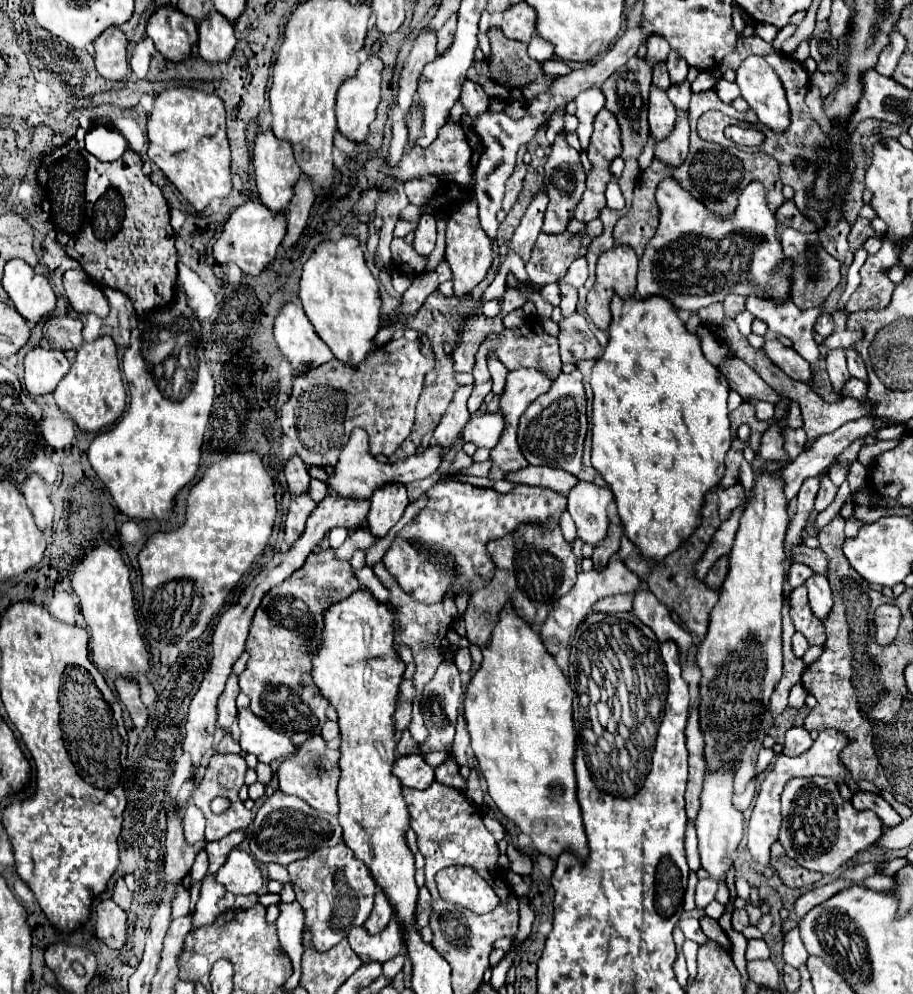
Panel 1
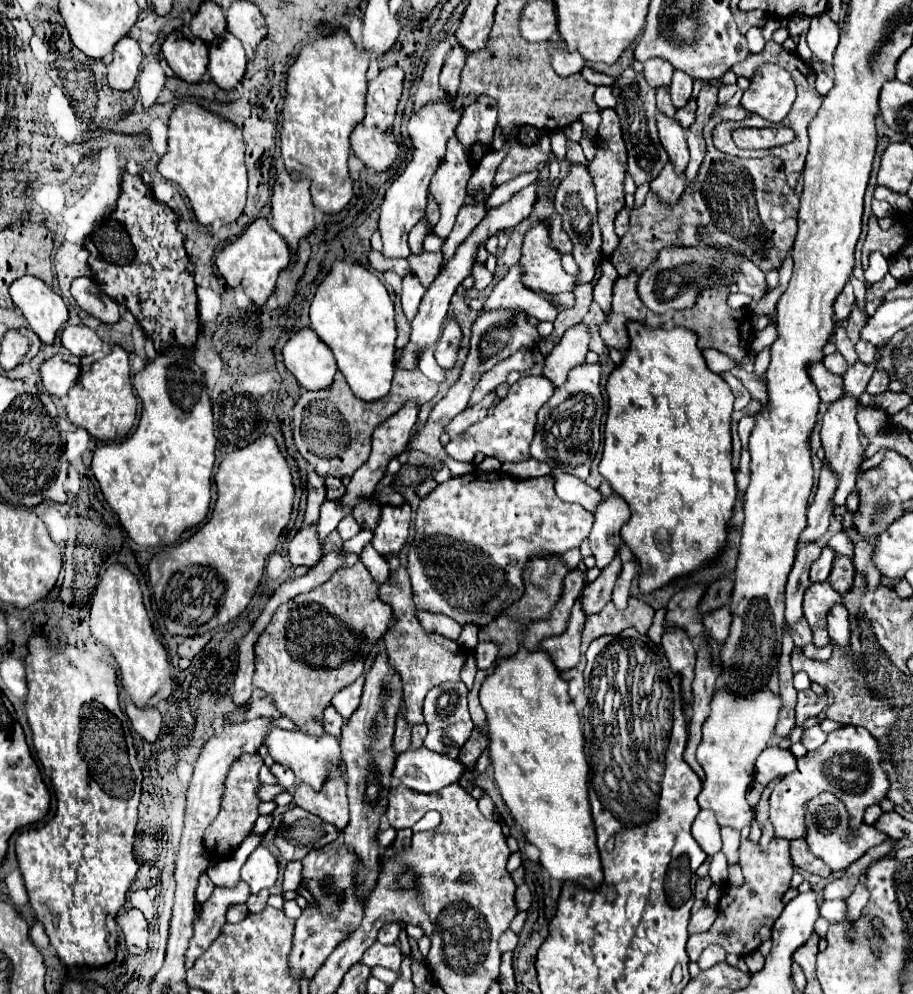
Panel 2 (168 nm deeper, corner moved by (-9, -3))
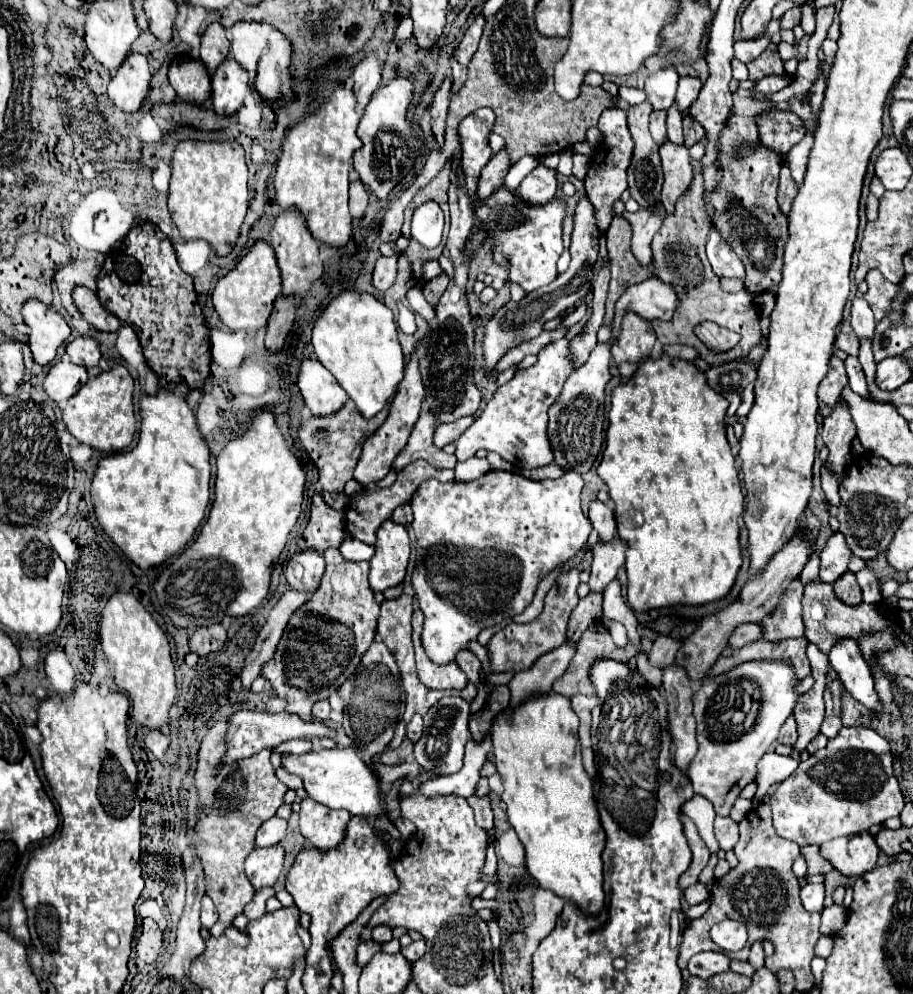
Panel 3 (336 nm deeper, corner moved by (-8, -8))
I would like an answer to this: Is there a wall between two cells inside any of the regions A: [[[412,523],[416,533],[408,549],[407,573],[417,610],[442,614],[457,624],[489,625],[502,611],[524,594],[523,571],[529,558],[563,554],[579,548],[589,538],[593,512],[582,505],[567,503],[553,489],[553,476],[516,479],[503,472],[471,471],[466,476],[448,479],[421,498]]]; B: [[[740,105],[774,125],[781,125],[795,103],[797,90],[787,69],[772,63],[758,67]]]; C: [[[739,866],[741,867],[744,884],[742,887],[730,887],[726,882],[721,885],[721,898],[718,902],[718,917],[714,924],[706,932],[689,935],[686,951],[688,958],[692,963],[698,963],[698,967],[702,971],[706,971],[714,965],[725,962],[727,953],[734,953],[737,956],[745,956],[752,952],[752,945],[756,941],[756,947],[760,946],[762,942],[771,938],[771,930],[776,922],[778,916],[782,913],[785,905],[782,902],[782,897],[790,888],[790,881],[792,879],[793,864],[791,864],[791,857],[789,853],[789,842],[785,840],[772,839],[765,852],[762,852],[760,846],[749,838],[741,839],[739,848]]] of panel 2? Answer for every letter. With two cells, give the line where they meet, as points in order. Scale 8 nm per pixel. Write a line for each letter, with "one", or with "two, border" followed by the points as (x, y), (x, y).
A: one
B: one
C: two, border (726, 954), (725, 950), (718, 943), (711, 943), (700, 953), (697, 961)

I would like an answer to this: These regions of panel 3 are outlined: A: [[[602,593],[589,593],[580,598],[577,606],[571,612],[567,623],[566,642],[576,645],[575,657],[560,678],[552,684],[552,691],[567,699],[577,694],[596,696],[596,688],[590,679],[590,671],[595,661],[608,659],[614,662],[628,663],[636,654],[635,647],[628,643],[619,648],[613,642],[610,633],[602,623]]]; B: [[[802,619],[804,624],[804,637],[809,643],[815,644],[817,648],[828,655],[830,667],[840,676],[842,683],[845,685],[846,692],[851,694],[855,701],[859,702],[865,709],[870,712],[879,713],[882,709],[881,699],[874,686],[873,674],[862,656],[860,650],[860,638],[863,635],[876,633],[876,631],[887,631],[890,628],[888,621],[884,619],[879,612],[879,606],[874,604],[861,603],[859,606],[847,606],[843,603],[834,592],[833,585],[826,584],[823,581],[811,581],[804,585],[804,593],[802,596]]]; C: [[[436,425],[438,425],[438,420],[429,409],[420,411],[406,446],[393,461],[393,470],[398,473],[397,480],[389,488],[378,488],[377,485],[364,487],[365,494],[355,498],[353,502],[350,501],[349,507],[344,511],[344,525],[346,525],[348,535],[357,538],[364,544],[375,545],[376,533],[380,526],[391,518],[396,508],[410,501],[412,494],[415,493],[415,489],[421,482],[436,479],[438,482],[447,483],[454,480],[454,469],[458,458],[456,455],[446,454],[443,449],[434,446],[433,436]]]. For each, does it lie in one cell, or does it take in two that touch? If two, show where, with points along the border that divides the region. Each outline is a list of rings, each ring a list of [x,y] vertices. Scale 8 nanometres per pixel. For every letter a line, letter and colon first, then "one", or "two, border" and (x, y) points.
A: two, border (601, 621), (596, 620), (592, 622), (582, 632), (576, 645)
B: two, border (858, 643), (853, 638), (841, 639), (828, 652), (828, 655)
C: two, border (453, 469), (431, 466), (423, 459), (416, 459), (397, 472)

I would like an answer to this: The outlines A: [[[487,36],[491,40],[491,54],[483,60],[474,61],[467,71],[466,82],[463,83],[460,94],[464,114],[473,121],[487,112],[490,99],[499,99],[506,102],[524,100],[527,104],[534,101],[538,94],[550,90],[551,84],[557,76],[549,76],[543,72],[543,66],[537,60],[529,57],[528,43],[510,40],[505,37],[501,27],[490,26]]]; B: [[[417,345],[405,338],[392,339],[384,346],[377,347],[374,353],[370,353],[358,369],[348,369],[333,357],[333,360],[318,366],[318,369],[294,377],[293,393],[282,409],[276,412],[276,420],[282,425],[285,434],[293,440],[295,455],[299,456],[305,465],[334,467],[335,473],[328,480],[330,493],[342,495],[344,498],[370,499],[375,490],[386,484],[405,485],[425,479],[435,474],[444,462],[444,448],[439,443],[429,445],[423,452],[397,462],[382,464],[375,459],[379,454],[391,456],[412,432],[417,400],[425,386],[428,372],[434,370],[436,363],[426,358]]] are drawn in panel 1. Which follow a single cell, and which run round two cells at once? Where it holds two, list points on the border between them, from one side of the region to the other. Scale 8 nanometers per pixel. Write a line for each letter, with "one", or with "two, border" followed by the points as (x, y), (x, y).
A: two, border (467, 79), (473, 81), (490, 98)
B: two, border (374, 457), (369, 452), (366, 433), (360, 427), (355, 427), (342, 447), (334, 467)

